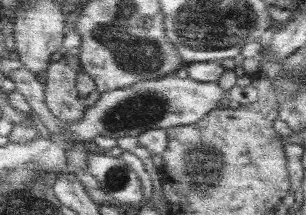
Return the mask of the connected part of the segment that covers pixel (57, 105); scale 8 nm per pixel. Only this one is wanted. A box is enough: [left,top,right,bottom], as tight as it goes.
[44,60,90,124]

